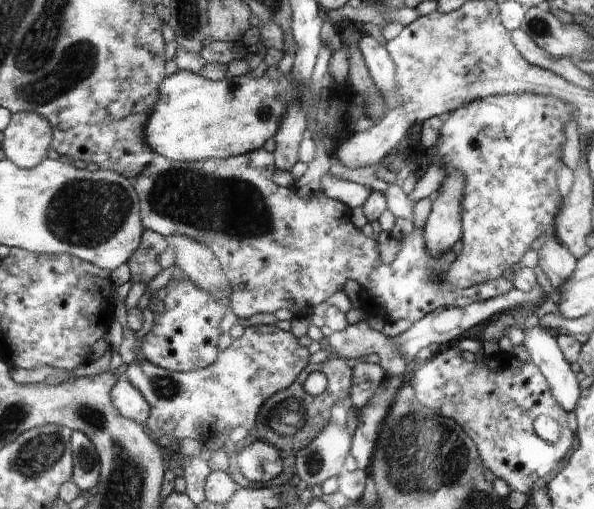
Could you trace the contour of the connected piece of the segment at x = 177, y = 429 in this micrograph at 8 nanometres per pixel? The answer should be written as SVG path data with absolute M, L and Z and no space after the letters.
M247 325L244 335L234 339L214 365L206 369L173 372L143 359L142 363L130 363L124 378L152 407L145 425L156 442L170 435L179 442L195 439L204 446L213 436L229 434L238 427L250 430L254 421L258 425L269 398L292 386L310 361L308 349L298 341L290 331L282 331L275 325Z

